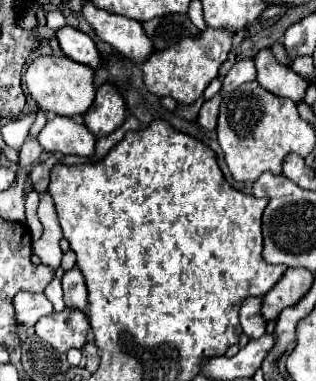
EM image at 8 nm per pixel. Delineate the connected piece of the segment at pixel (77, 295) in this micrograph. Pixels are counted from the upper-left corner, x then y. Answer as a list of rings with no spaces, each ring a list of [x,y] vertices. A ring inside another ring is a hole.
[[[73,267],[63,275],[63,301],[67,309],[73,309],[73,311],[87,309],[87,287],[77,267]]]

